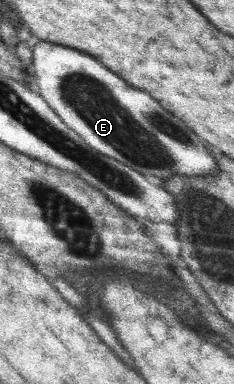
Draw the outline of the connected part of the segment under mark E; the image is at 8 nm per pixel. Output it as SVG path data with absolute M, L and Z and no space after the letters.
M45 41L35 45L31 53L31 74L37 93L81 139L85 139L87 145L99 153L113 157L155 182L167 180L173 173L205 175L217 171L215 159L192 129L187 129L183 121L167 113L145 91L129 87L117 73L111 73L95 57Z

